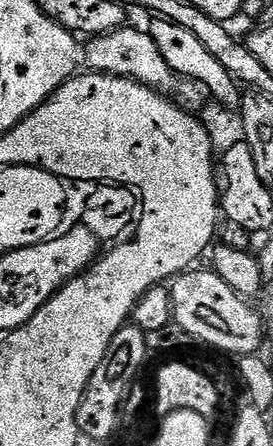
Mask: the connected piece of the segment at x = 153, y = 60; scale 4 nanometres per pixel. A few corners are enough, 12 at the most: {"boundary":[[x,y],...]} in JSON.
{"boundary":[[149,33],[91,37],[86,68],[127,77],[198,114],[203,86],[174,73]]}

